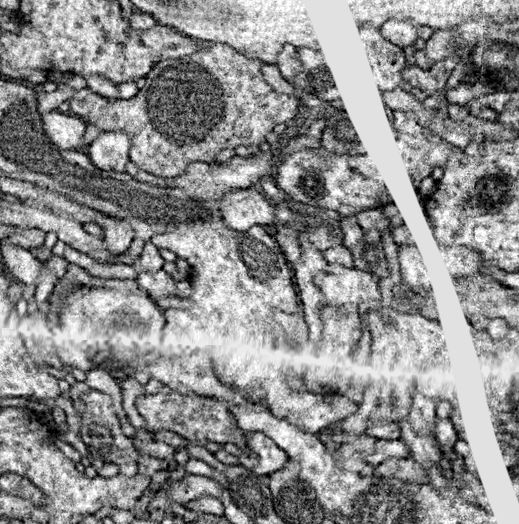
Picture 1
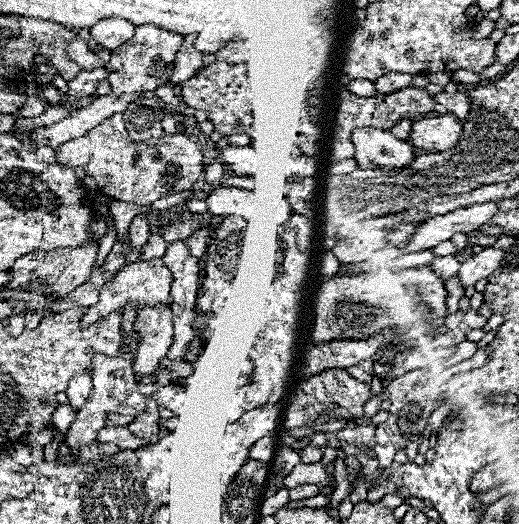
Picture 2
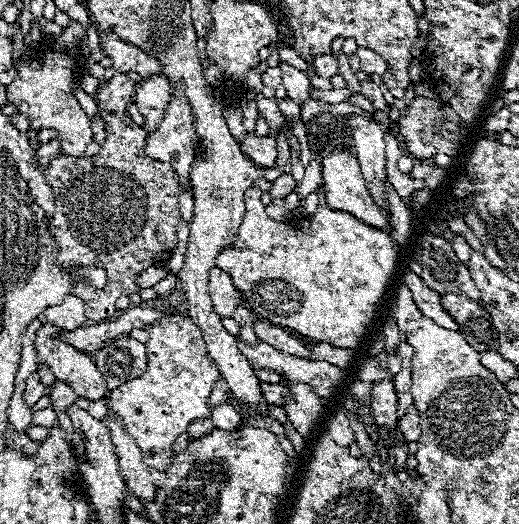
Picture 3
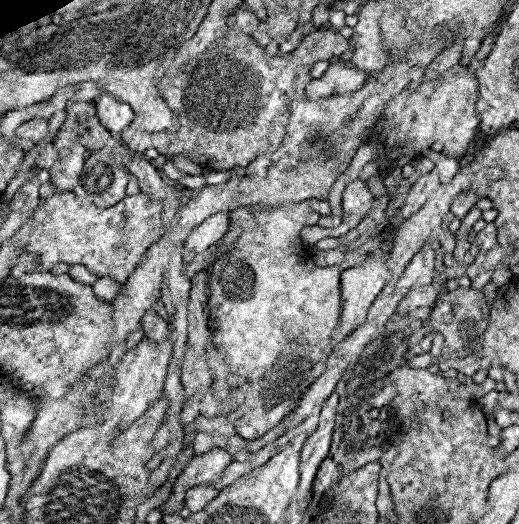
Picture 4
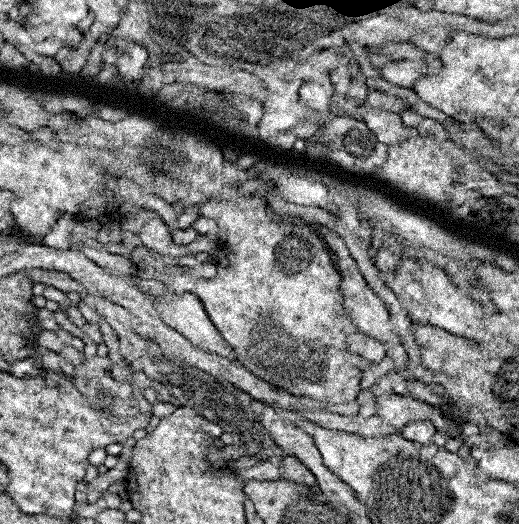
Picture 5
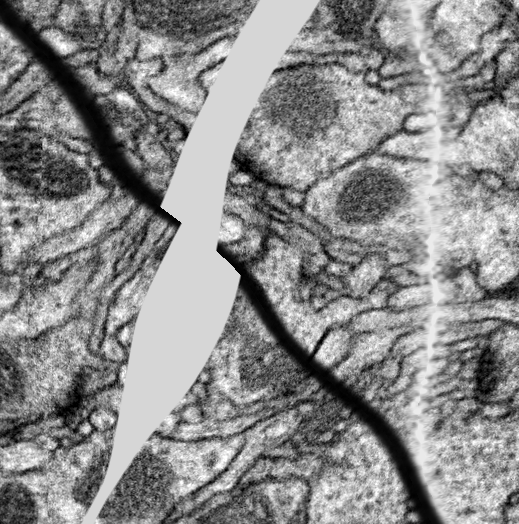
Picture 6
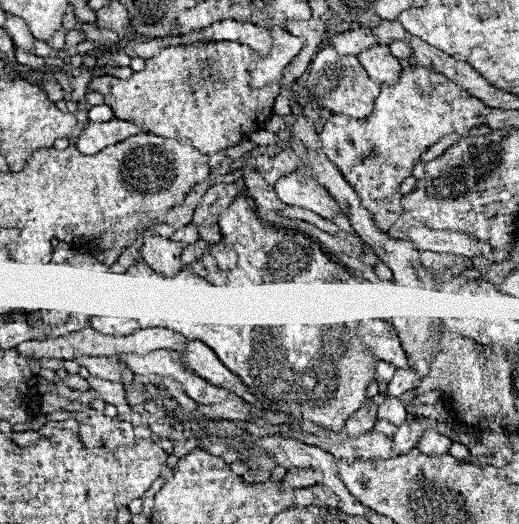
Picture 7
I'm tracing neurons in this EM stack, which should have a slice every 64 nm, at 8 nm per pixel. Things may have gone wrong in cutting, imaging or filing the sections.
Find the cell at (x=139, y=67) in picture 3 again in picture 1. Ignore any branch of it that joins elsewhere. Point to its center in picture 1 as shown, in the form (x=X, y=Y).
(x=50, y=101)

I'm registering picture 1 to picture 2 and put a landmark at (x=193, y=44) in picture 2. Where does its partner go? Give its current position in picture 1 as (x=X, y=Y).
(x=288, y=56)

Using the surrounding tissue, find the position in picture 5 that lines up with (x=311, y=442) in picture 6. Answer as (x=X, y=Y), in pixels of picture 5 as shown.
(x=246, y=443)

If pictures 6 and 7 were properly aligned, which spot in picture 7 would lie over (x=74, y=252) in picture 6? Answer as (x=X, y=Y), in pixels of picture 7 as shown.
(x=437, y=252)

